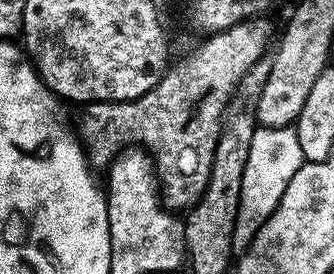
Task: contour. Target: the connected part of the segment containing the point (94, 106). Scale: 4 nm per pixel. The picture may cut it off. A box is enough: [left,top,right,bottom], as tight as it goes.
[78,16,272,212]

